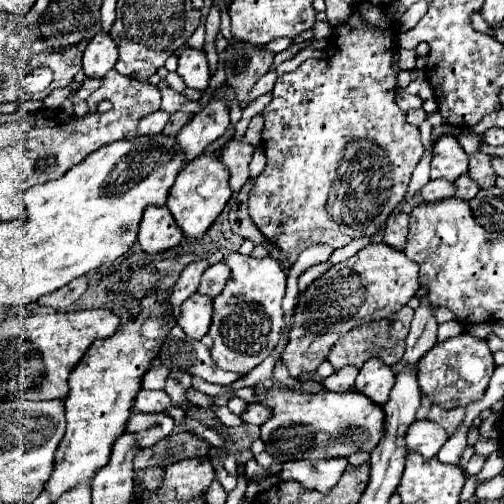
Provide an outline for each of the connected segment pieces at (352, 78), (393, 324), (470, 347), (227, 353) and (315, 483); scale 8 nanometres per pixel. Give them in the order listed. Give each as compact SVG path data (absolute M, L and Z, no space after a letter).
M363 2L359 6L355 6L355 12L349 16L349 20L341 26L337 26L333 30L331 42L335 46L335 56L329 60L317 60L317 58L309 58L305 60L295 72L291 74L281 74L277 78L277 84L273 88L273 100L271 104L265 108L263 118L265 118L265 128L263 128L263 148L265 148L265 156L267 156L267 164L265 170L257 176L255 186L249 192L249 216L253 218L253 222L261 228L261 232L273 242L277 244L283 254L291 260L297 262L299 254L313 246L313 244L327 244L333 250L347 246L351 240L355 238L363 238L363 236L373 236L389 218L389 214L393 212L393 208L405 200L405 194L409 190L409 180L411 180L411 172L415 170L415 166L419 164L425 148L421 144L419 138L419 128L411 126L405 122L405 114L399 110L397 102L395 102L395 86L397 86L397 72L391 66L391 60L397 52L397 24L391 22L385 16L385 10L381 6L371 6L369 2Z
M405 306L399 312L395 312L393 316L379 320L379 322L365 322L357 328L353 328L351 332L347 332L345 336L341 336L333 350L329 352L329 362L333 364L333 368L345 368L345 366L355 366L361 368L369 358L381 358L385 364L393 366L397 364L397 360L401 360L403 352L405 352L405 338L409 334L409 326L411 326L411 318L413 318L413 308Z
M461 334L455 338L449 338L445 342L437 342L417 364L417 380L419 388L429 400L441 408L457 408L467 406L471 402L477 402L483 398L487 384L493 376L495 360L487 346L487 340L475 338L471 334Z
M233 252L225 264L231 268L231 280L221 296L215 298L215 316L209 330L209 336L215 342L211 356L219 368L247 374L271 356L279 342L279 334L283 330L281 300L285 296L287 274L271 256L255 260Z
M329 458L329 460L295 460L283 464L281 480L293 480L305 484L309 490L327 494L341 478L347 468L347 458Z

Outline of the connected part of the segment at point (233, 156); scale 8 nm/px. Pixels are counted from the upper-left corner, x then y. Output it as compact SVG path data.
M231 140L221 150L221 160L231 172L231 190L239 192L249 180L249 162L255 148L247 140Z

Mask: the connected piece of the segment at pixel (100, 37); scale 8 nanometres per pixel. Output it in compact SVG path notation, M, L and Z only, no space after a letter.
M99 32L87 44L83 56L83 72L89 78L103 78L115 66L117 56L119 56L119 48L109 36L109 32Z

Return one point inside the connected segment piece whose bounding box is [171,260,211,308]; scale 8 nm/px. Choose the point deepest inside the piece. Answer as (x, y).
(188, 282)

